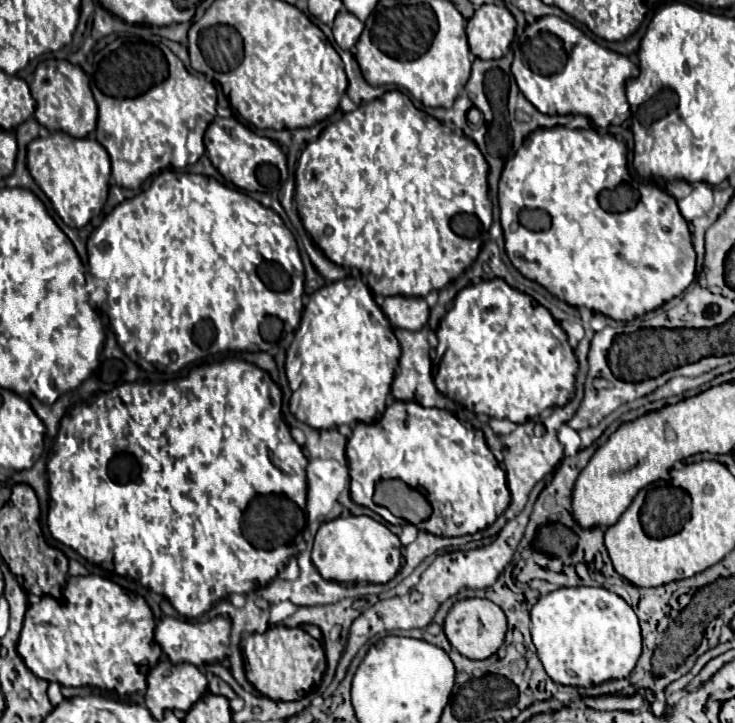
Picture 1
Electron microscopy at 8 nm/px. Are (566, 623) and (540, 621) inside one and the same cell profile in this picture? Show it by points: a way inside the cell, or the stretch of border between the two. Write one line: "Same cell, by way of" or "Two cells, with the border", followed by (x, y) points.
Same cell, by way of (551, 629)

